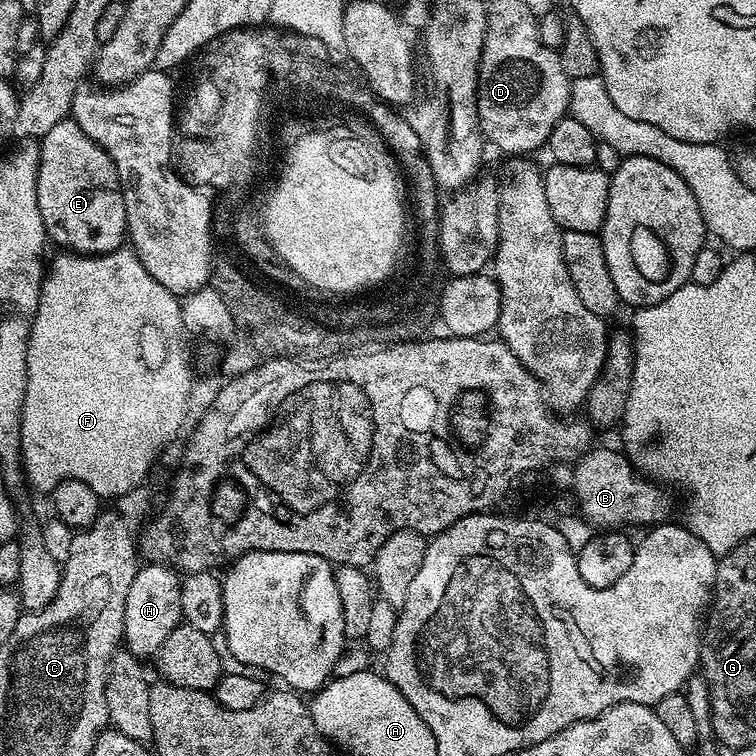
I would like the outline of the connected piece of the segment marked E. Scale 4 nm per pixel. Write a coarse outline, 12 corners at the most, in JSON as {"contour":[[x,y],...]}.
{"contour":[[69,118],[39,137],[47,239],[82,256],[125,243],[112,159]]}

